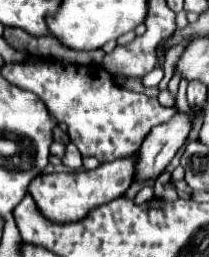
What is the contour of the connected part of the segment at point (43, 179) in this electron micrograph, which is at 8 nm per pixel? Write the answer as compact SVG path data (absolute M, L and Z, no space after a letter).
M136 156L114 160L100 164L94 170L78 170L78 172L54 172L54 174L38 174L30 184L30 196L42 210L42 214L48 220L54 222L74 222L82 220L90 208L96 208L98 204L106 204L118 196L124 196L130 184L134 182L136 174Z

